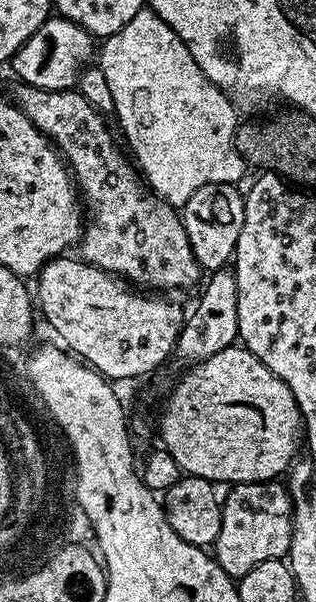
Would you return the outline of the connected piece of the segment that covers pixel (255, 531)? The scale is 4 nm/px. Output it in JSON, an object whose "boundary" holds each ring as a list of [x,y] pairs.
{"boundary":[[[277,480],[238,483],[222,501],[220,535],[212,546],[212,556],[229,577],[248,575],[252,567],[289,554],[294,530],[294,503],[285,484]]]}

